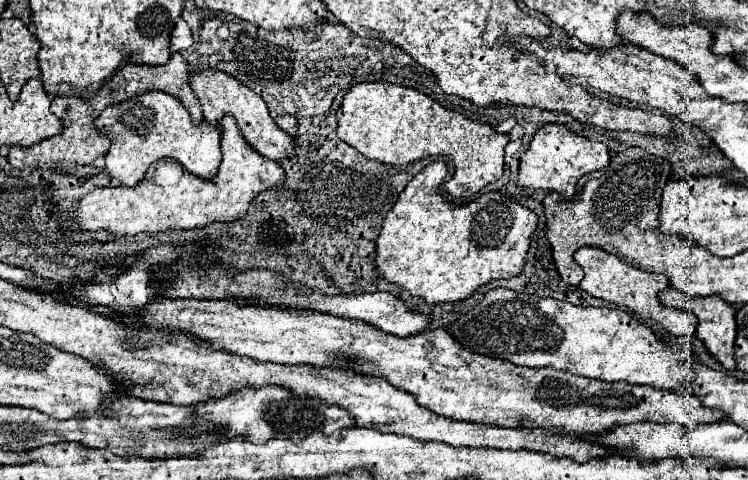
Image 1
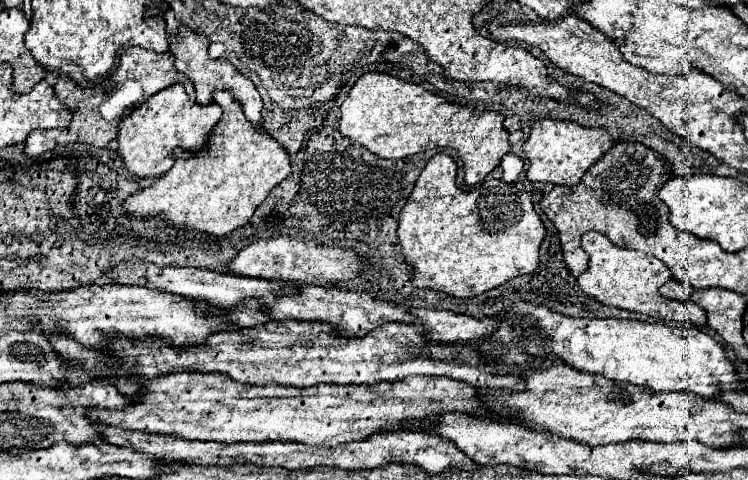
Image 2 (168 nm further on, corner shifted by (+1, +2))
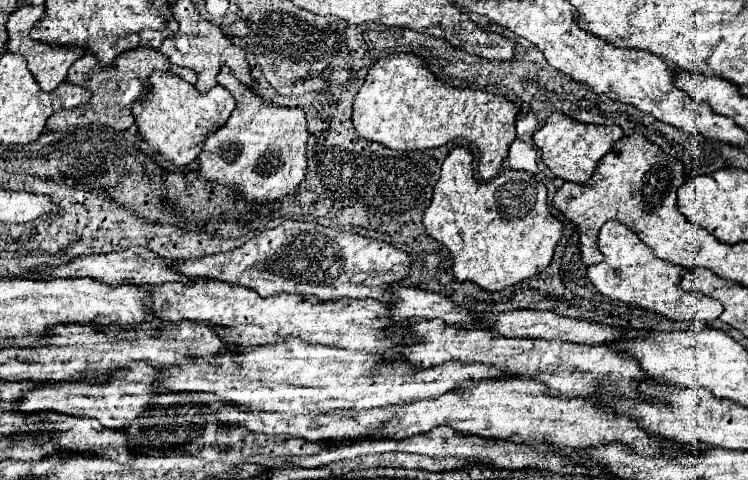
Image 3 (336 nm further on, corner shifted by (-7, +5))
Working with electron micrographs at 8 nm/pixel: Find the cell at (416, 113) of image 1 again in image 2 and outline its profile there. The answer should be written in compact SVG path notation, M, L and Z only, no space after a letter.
M367 72L353 84L341 104L339 124L343 136L381 158L397 160L429 148L455 148L463 160L465 184L469 186L479 184L489 172L493 172L511 148L509 132L503 128L501 114L451 104L419 84L385 72Z

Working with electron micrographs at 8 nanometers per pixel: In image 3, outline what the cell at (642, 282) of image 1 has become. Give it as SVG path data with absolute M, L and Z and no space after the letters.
M607 221L601 227L599 233L599 251L603 253L603 263L591 265L587 269L589 281L595 285L597 291L601 291L609 299L617 299L623 303L631 303L643 309L649 309L653 313L665 315L673 321L705 321L711 323L719 319L723 305L699 291L685 291L679 287L683 267L671 265L663 259L657 259L653 249L637 237L629 227L625 227L621 221Z

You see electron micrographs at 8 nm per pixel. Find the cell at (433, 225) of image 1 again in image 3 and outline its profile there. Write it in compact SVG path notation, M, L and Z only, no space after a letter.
M453 145L435 185L433 201L425 211L423 225L433 239L443 243L453 257L453 273L459 281L471 281L485 291L501 291L509 285L541 273L553 257L553 251L563 237L563 223L547 211L547 187L533 173L507 169L491 181L477 181L471 165L473 153L461 145Z

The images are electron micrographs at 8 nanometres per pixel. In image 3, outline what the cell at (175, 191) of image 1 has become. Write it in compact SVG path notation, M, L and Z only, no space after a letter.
M221 69L223 71L219 71L217 83L227 87L237 101L237 107L231 113L231 117L245 111L245 119L229 119L227 125L223 125L219 131L207 137L199 155L201 175L205 175L213 183L225 183L229 187L239 189L257 205L293 193L297 185L303 181L307 169L309 131L305 113L299 107L281 107L277 103L265 101L261 95L237 81L229 69Z

